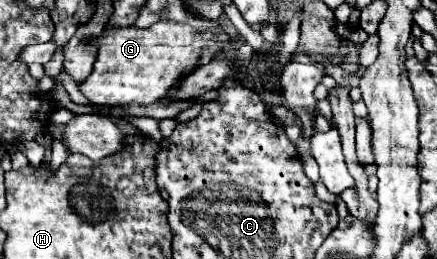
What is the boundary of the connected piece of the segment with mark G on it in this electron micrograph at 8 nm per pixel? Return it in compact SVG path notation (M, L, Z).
M157 22L149 28L113 28L107 30L107 34L99 36L93 40L93 44L97 46L97 60L93 64L91 74L79 84L79 90L85 98L89 98L95 104L153 104L159 102L165 96L165 90L169 90L169 86L181 76L191 72L193 68L197 68L199 64L209 62L209 58L213 58L213 54L217 52L227 52L233 54L233 46L229 46L231 38L225 32L195 32L191 26L187 24L175 24L175 22Z

